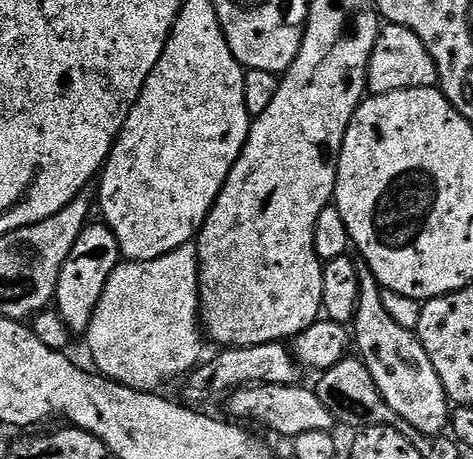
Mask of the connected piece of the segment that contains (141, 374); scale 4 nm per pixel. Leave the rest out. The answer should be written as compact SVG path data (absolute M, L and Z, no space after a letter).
M193 242L154 260L131 260L118 264L111 278L107 278L103 298L99 298L99 306L89 323L87 339L89 352L93 355L92 367L100 375L128 388L133 388L136 384L153 384L160 389L168 380L181 375L184 377L194 371L202 363L206 355L205 344L207 345L199 319L199 273L201 267L197 261L197 246Z

